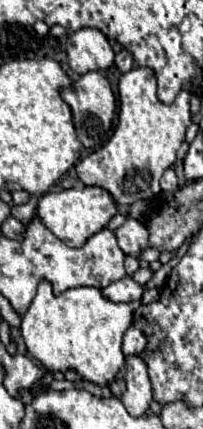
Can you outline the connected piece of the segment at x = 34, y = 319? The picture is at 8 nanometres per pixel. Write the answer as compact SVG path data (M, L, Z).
M41 282L33 304L21 322L27 352L53 374L73 370L87 382L107 386L115 380L121 366L125 366L121 342L125 330L131 326L135 308L135 302L115 304L103 298L99 288L87 286L53 296L49 282Z

